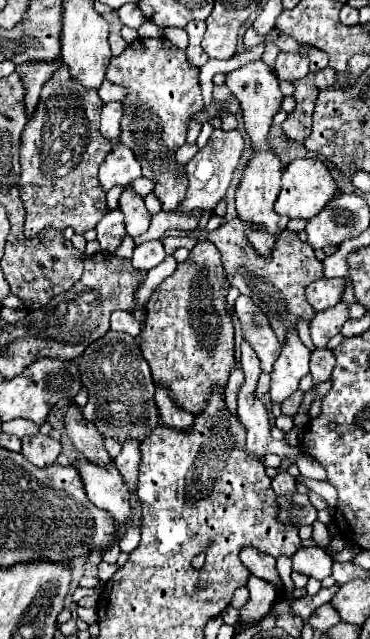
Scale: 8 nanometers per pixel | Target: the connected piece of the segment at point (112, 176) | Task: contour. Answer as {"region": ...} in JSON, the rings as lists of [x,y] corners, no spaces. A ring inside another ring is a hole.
{"region":[[[116,142],[112,146],[112,152],[108,152],[108,156],[104,158],[104,162],[100,164],[100,170],[98,170],[100,186],[106,192],[114,186],[126,188],[140,176],[142,176],[140,162],[134,158],[132,150],[120,142]]]}

